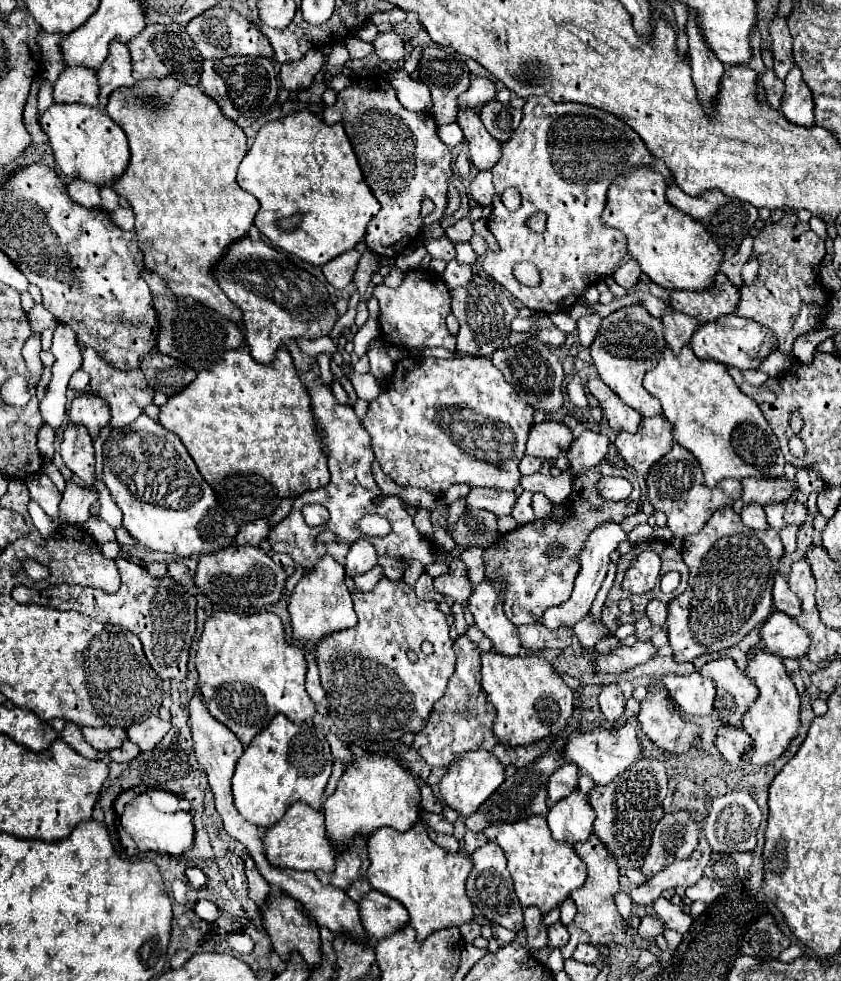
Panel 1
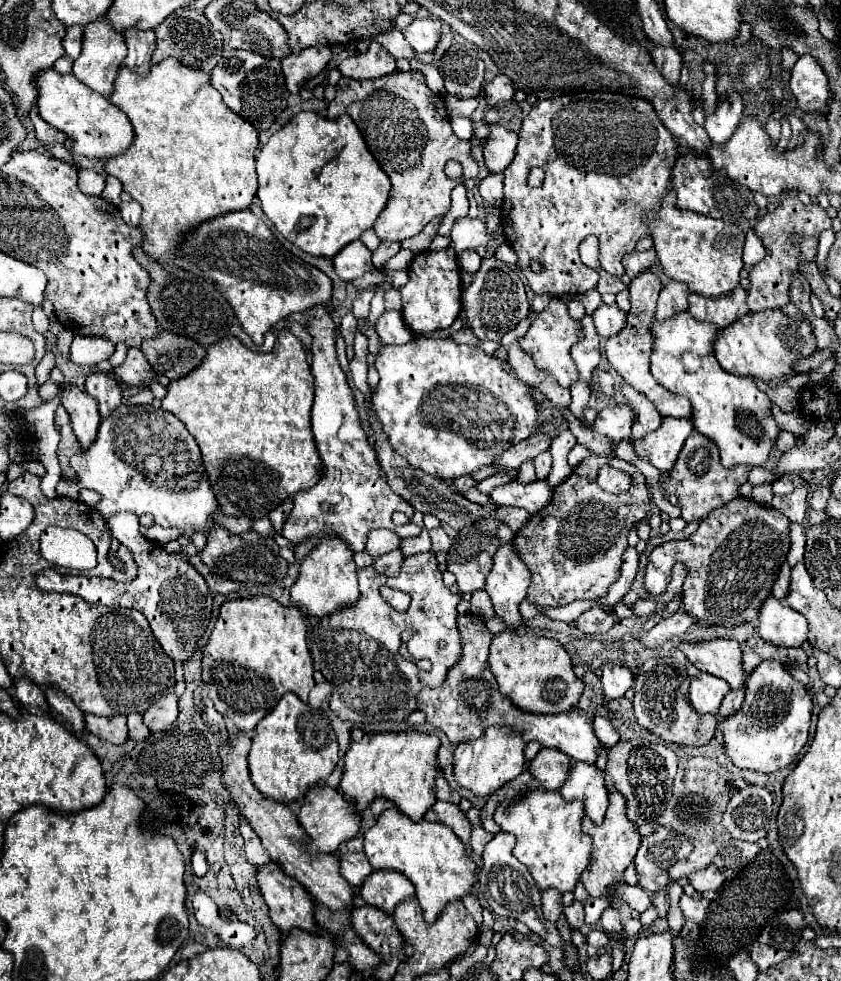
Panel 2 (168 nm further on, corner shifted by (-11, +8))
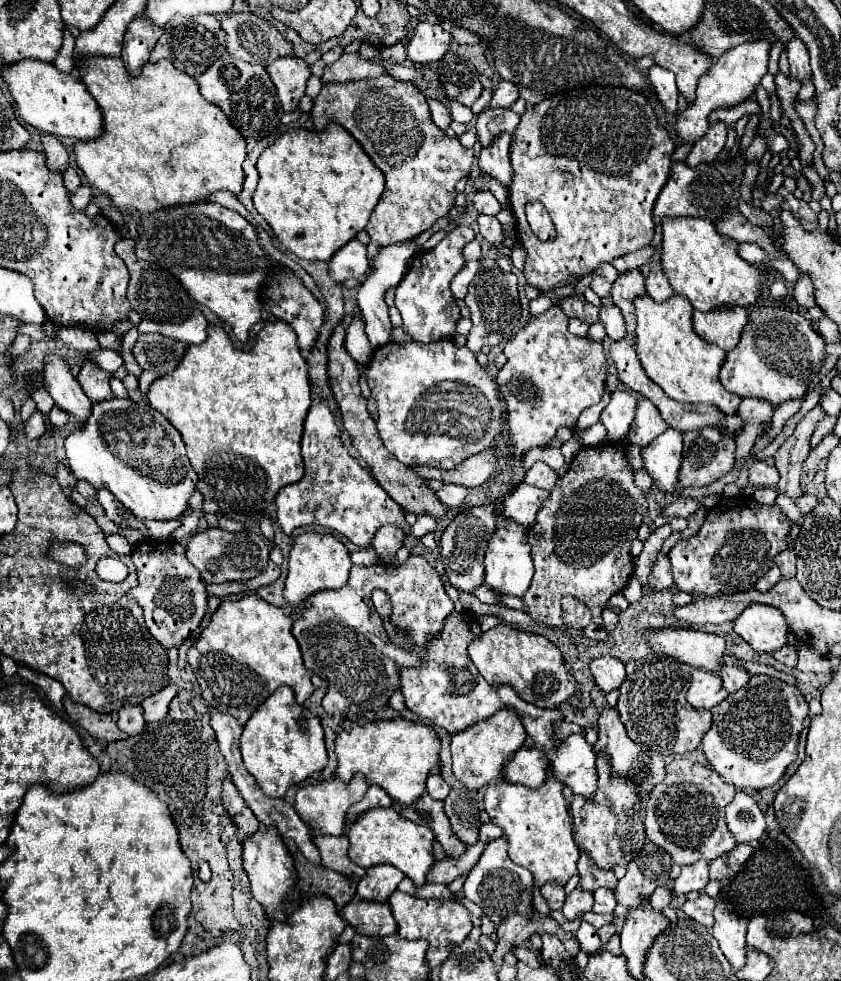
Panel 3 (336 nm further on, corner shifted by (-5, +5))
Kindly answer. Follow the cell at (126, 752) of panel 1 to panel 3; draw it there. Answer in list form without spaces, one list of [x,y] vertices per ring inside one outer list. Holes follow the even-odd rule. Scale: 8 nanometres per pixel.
[[[127,706],[125,710],[119,712],[119,720],[117,726],[127,732],[129,736],[139,734],[145,728],[145,720],[143,720],[143,710],[141,706]]]

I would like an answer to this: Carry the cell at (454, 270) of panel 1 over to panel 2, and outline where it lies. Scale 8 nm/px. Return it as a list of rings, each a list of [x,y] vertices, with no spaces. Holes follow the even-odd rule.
[[[467,249],[467,251],[461,251],[459,253],[459,265],[461,265],[461,271],[465,273],[475,273],[481,265],[481,257],[477,255],[477,251],[473,249]]]

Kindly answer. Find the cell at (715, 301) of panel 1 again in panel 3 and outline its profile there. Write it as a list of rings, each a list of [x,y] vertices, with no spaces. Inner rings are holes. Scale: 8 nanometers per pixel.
[[[743,306],[717,308],[711,312],[695,310],[693,328],[701,338],[717,344],[719,348],[723,348],[727,352],[739,342],[741,330],[747,324],[747,316],[749,316],[749,312]]]

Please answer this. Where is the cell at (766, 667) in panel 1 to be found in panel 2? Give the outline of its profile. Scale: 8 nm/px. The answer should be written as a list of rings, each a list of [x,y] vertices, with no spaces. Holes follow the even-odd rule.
[[[763,661],[745,681],[745,689],[747,689],[747,695],[745,695],[741,709],[735,711],[731,717],[725,717],[717,727],[723,735],[723,749],[735,767],[767,775],[767,773],[779,771],[779,769],[787,767],[789,763],[793,763],[795,757],[799,755],[799,751],[805,747],[807,737],[809,737],[813,701],[807,695],[805,685],[795,681],[779,661]]]

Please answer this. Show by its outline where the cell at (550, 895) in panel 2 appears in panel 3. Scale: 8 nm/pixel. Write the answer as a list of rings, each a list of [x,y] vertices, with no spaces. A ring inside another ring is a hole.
[[[547,884],[541,888],[541,896],[547,900],[551,910],[561,910],[563,902],[565,902],[565,892],[563,886],[555,886],[555,884]]]

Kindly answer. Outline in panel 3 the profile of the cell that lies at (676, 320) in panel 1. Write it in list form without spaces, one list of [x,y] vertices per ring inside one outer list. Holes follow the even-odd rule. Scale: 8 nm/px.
[[[659,264],[651,266],[651,272],[649,272],[647,280],[645,280],[645,286],[647,286],[647,294],[655,302],[665,302],[665,300],[669,300],[675,294],[671,290],[671,284],[667,282],[667,278],[665,278],[665,274],[663,274],[663,270],[661,270]]]

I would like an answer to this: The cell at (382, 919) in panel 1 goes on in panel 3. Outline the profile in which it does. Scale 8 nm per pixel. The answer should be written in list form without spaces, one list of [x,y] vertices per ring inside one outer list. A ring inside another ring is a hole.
[[[389,864],[373,866],[367,870],[365,878],[359,880],[357,896],[371,902],[387,902],[403,878],[405,874]]]

